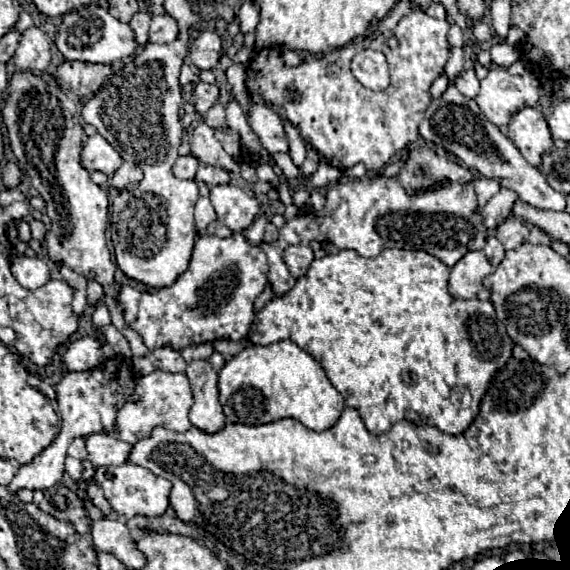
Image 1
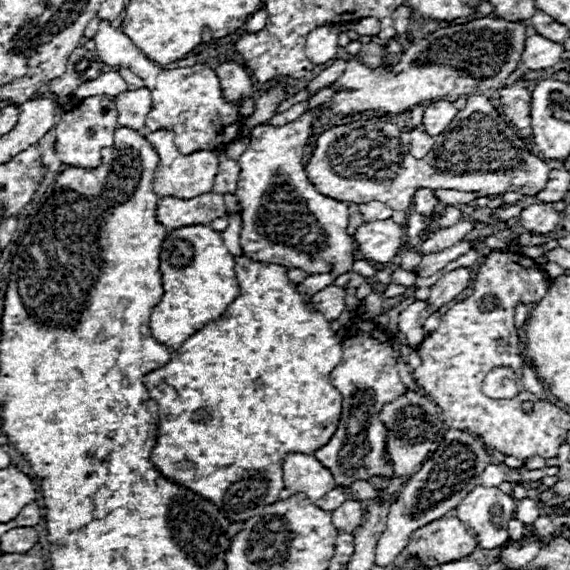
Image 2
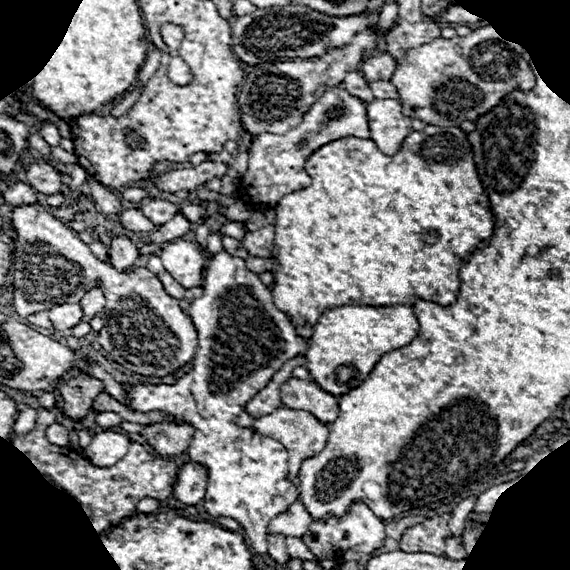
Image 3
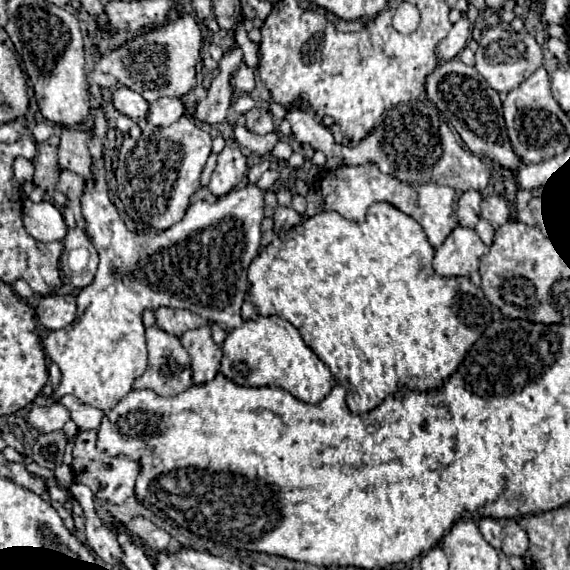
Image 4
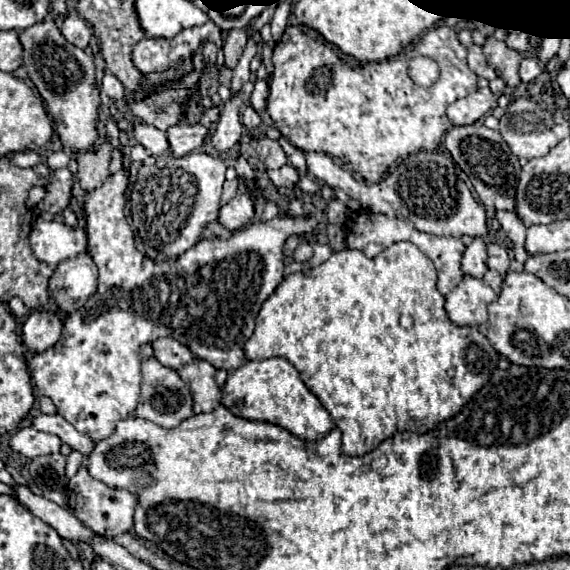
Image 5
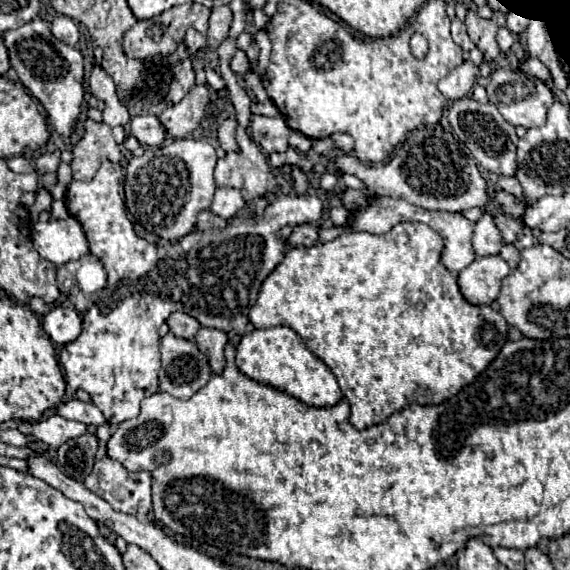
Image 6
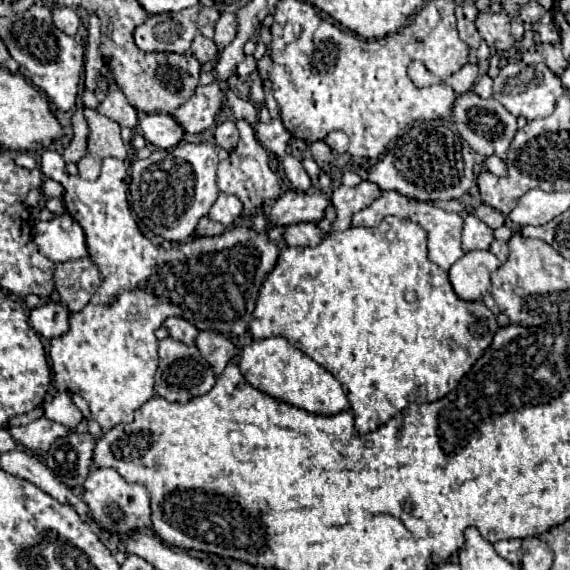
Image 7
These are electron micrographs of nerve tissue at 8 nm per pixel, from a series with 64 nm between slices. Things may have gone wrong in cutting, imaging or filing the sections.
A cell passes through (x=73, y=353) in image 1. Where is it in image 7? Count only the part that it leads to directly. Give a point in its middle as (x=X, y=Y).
(x=51, y=321)

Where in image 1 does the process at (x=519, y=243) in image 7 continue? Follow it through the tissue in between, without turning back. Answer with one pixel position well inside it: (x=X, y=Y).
(x=539, y=296)

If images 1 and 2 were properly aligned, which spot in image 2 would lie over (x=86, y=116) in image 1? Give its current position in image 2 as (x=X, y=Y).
(x=475, y=100)

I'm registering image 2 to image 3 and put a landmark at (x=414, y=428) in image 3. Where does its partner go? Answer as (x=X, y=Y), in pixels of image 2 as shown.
(x=95, y=255)

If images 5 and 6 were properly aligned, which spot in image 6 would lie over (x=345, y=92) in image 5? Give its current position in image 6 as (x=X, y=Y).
(x=352, y=70)

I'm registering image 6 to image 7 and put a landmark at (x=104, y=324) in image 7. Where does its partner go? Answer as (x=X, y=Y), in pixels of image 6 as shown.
(x=110, y=323)

